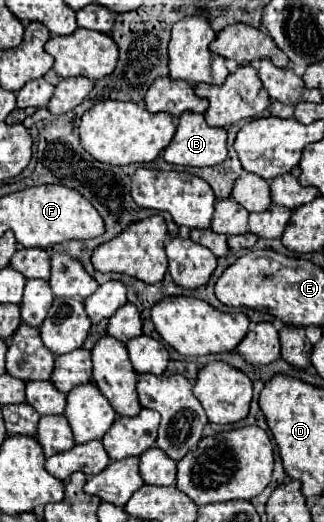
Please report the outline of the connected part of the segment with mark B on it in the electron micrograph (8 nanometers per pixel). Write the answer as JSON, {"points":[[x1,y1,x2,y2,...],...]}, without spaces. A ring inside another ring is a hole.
{"points":[[184,112,162,156,180,166,216,166,226,158,226,130,208,126,202,114]]}

